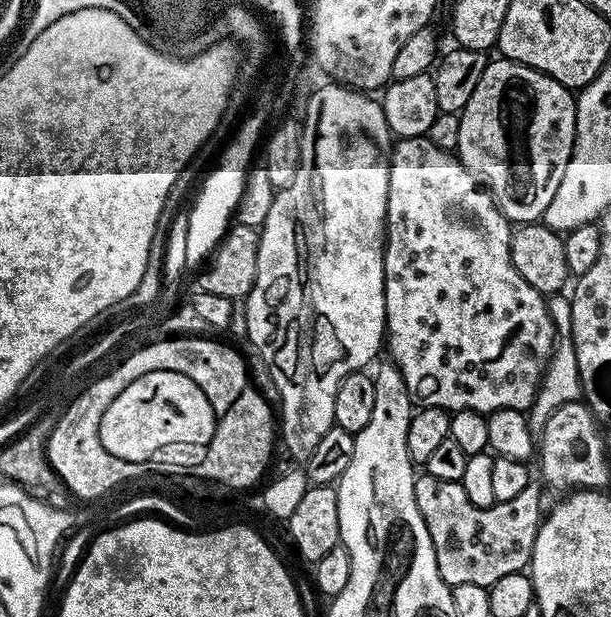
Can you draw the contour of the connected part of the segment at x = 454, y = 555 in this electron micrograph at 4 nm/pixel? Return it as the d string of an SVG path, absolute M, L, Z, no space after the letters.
M421 475L414 480L413 486L419 515L423 515L423 523L427 523L427 531L435 547L439 575L450 587L459 583L479 583L488 587L499 583L503 575L522 572L532 562L535 539L543 520L541 489L537 482L531 481L523 491L519 491L519 495L515 495L515 499L496 502L486 509L475 507L475 503L467 499L467 491L463 491L460 481L448 481Z

